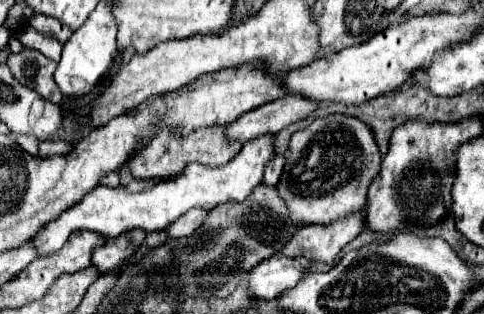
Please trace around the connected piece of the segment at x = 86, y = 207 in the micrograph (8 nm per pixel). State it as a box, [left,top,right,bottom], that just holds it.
[34,133,274,257]

